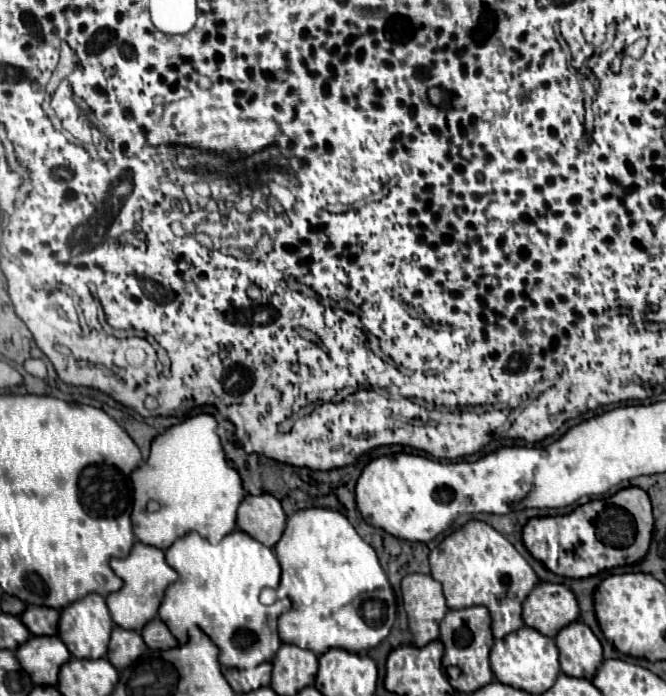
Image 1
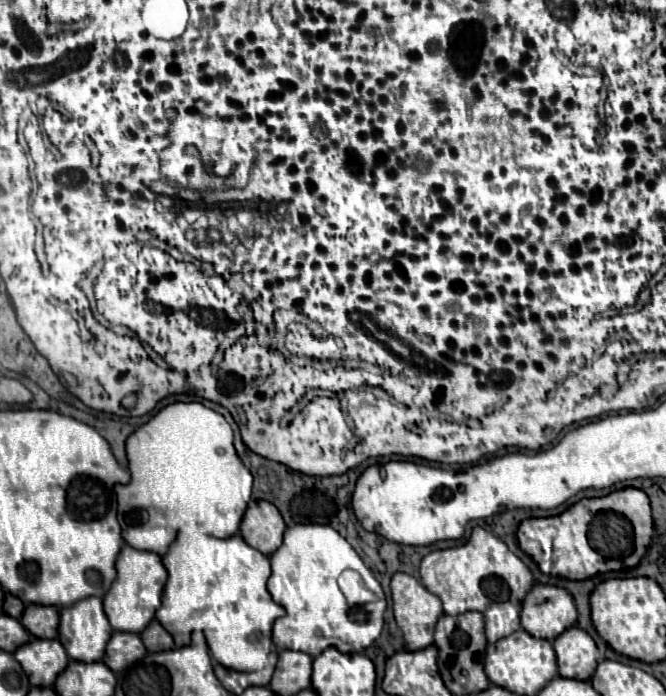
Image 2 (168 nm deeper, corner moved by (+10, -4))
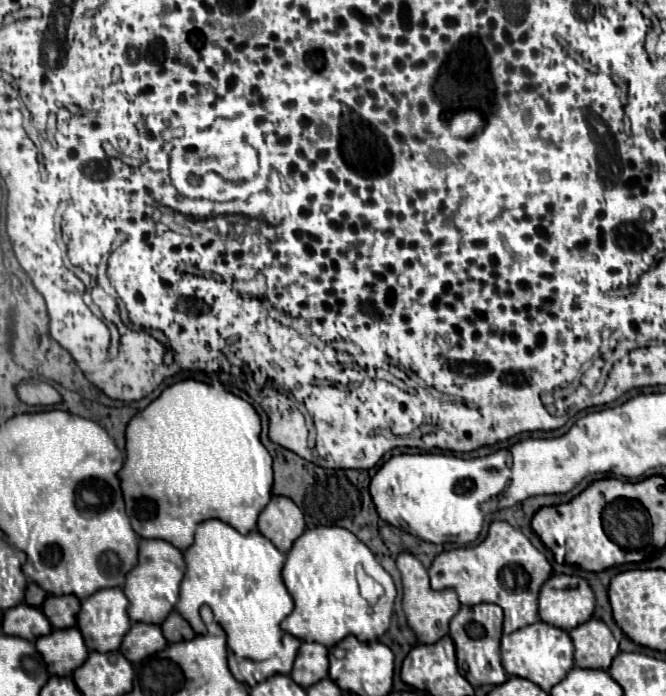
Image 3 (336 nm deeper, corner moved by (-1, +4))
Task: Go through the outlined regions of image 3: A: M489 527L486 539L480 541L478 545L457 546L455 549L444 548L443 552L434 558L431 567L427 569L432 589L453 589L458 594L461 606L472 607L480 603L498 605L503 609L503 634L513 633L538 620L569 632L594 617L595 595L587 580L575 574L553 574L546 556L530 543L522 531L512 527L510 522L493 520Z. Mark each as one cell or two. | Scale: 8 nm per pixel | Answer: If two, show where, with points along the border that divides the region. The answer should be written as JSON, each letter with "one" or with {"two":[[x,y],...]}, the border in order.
{"A":{"two":[[552,573],[540,587],[538,594],[537,614],[539,619]]}}

